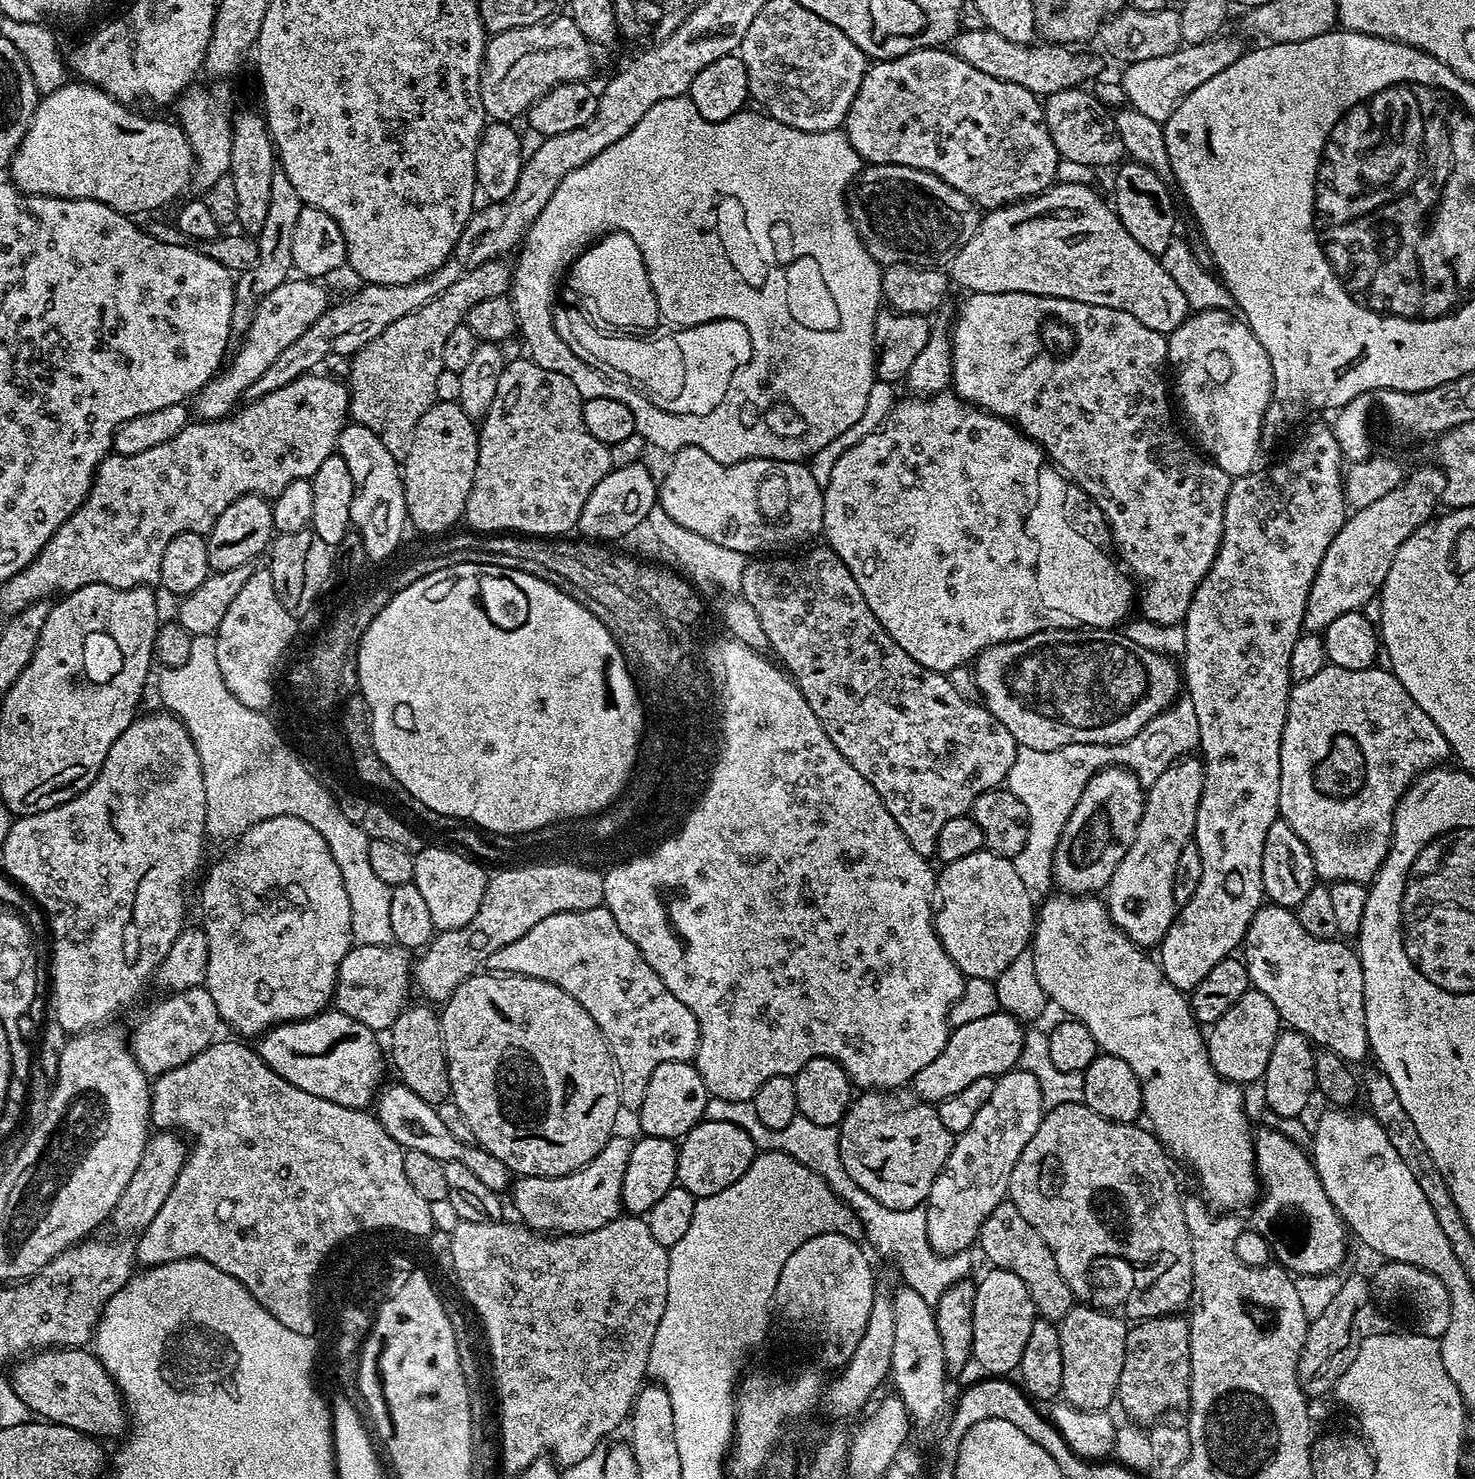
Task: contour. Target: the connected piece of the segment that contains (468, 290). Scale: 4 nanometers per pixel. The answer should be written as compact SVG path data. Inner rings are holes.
M502 258L491 260L468 271L458 282L448 286L438 298L432 299L426 306L422 306L422 309L398 318L397 322L388 326L382 334L378 334L378 337L374 338L373 342L367 343L362 350L349 359L350 368L348 376L346 375L346 383L349 388L349 417L353 423L364 425L367 429L372 430L381 439L386 450L398 458L402 458L408 452L417 423L423 414L432 404L437 403L436 385L438 376L444 370L443 345L451 331L467 319L468 312L478 302L503 296L511 289L512 268L509 263L508 265L506 263L508 262Z

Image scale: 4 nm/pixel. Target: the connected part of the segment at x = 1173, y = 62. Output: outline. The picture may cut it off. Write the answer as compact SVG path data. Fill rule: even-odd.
M1221 34L1197 44L1184 44L1175 52L1160 58L1127 65L1123 69L1124 77L1120 76L1118 80L1125 90L1127 103L1146 114L1146 118L1154 118L1154 122L1163 124L1186 97L1198 90L1198 86L1203 86L1208 79L1214 78L1214 74L1222 74L1226 66L1234 66L1234 62L1238 62L1238 58L1244 55L1246 45L1228 35Z

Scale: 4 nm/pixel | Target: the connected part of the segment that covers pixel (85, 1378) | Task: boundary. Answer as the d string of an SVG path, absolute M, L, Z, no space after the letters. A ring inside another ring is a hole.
M87 1347L36 1350L25 1355L16 1366L17 1368L12 1372L10 1386L16 1392L17 1401L29 1413L37 1412L34 1414L39 1419L53 1424L70 1426L74 1430L84 1432L87 1436L95 1436L104 1442L114 1439L115 1436L123 1437L129 1431L130 1413L125 1405L124 1396L120 1393L120 1387L104 1369L99 1358Z

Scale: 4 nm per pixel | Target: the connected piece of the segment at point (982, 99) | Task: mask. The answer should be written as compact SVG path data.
M947 47L919 48L893 60L873 63L862 78L862 86L858 86L858 94L850 106L842 131L847 134L850 146L854 146L861 161L868 164L897 164L926 170L942 178L942 182L954 186L954 190L962 190L962 194L966 194L966 198L973 200L977 208L981 210L1000 208L1003 204L1015 204L1017 200L1027 200L1040 195L1041 192L1057 183L1056 171L1062 159L1050 138L1050 130L1044 121L1044 106L1041 97L1014 82L1002 82L998 78L990 78L990 74L982 74L982 70L974 70L970 62L962 62L962 58L958 58L956 53Z

